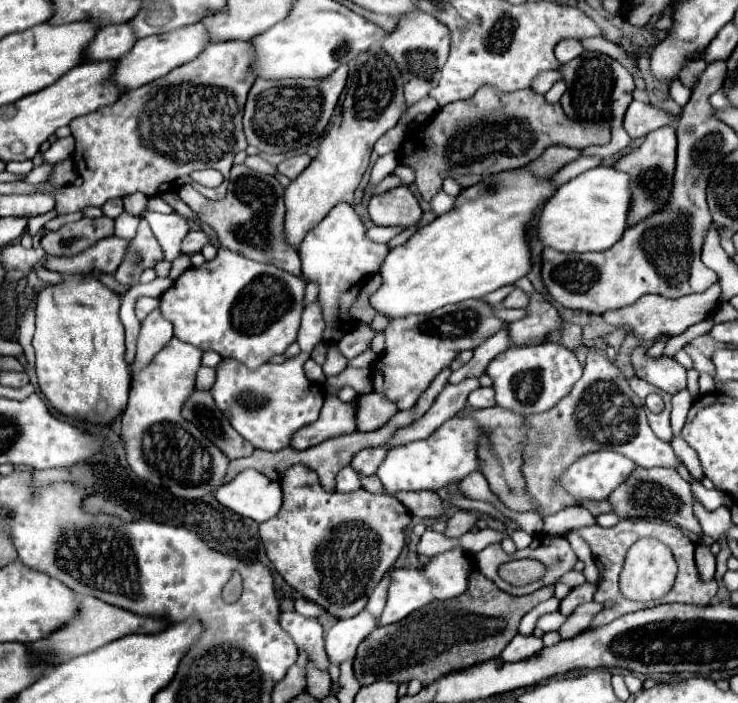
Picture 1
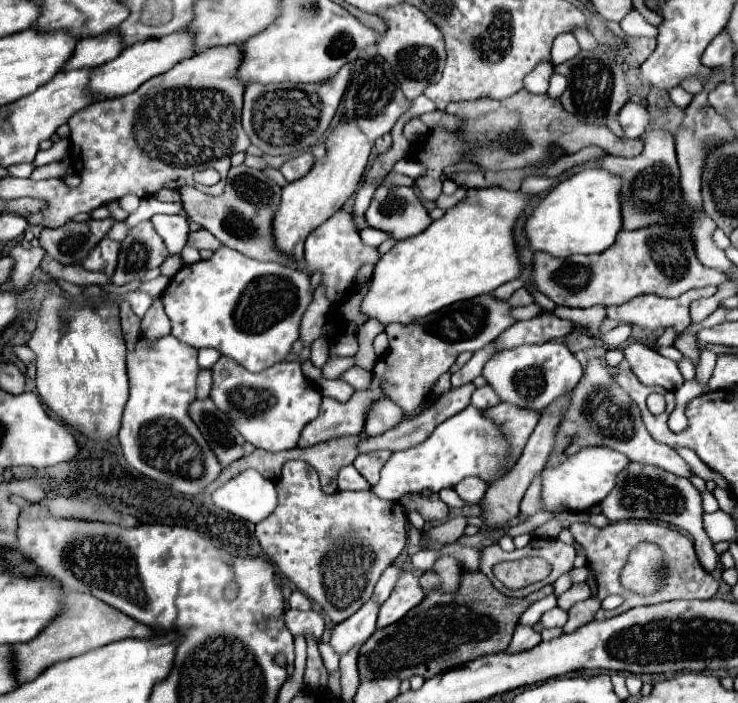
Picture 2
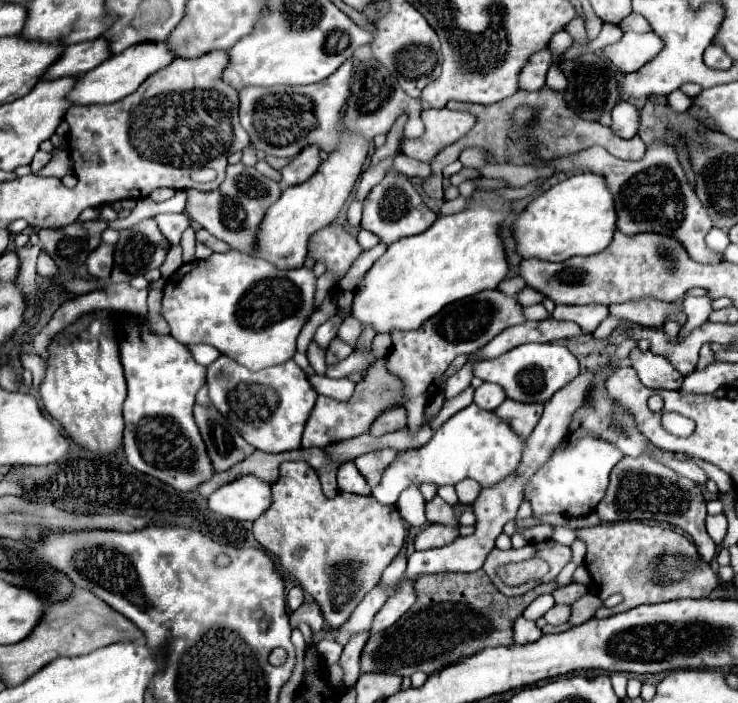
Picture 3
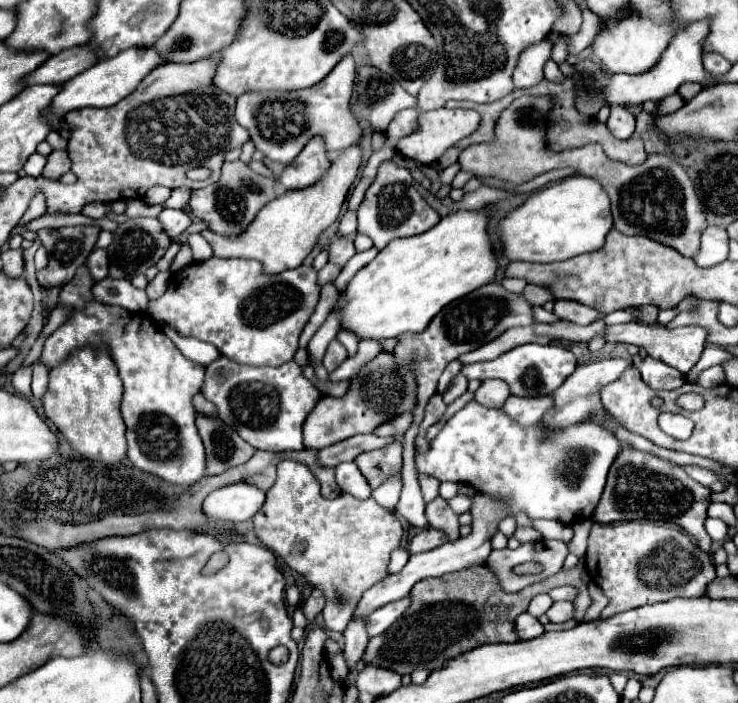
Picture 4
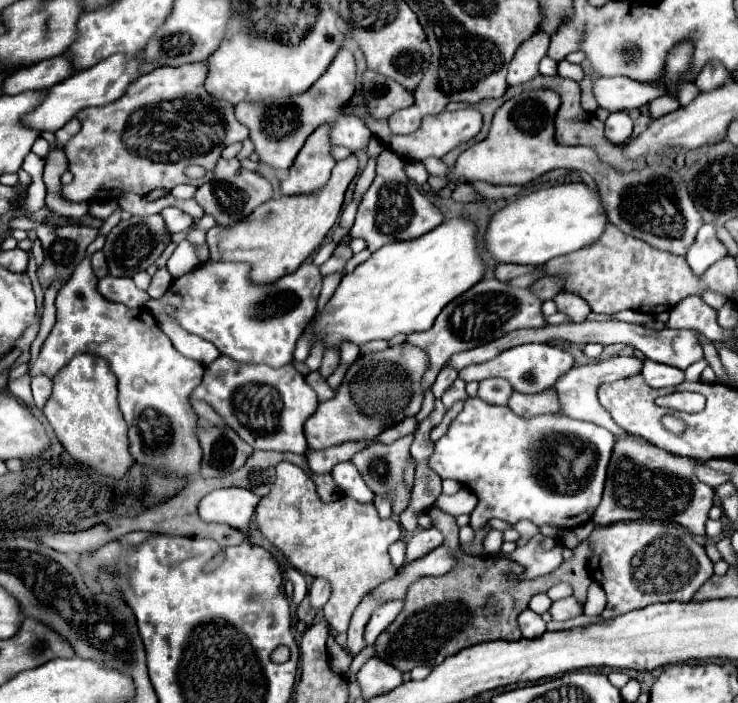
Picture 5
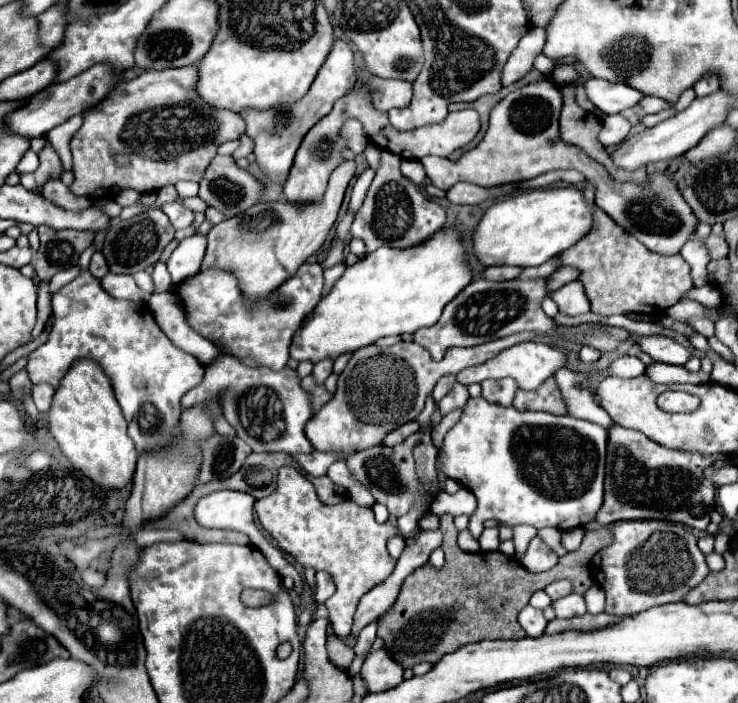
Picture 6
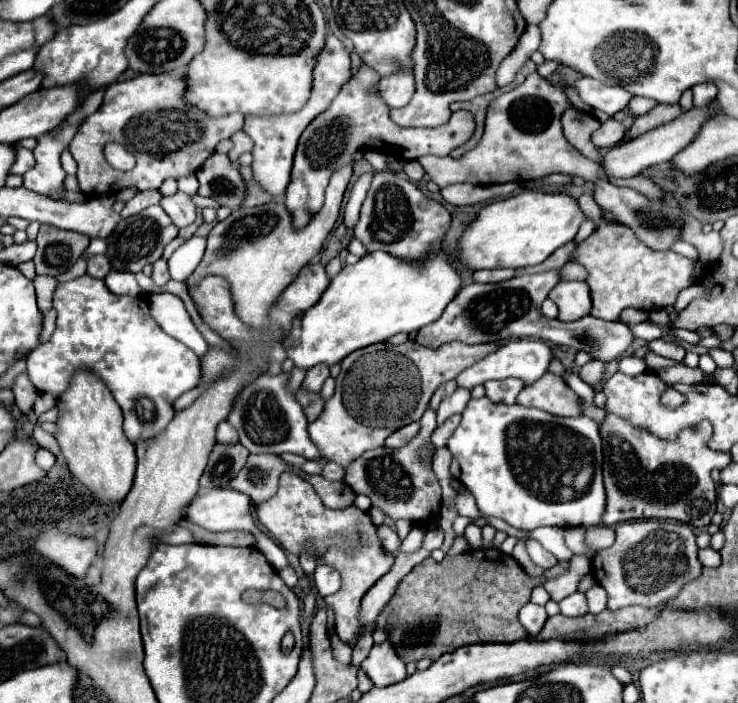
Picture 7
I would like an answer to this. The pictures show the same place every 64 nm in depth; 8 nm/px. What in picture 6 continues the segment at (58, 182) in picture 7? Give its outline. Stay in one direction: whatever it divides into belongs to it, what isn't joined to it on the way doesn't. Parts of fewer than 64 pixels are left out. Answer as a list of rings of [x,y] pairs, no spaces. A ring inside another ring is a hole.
[[[46,144],[46,148],[38,154],[38,158],[40,158],[40,168],[38,168],[34,174],[19,174],[20,184],[22,184],[24,188],[34,188],[34,186],[40,186],[40,188],[42,188],[48,178],[58,178],[58,176],[62,174],[60,158],[58,158],[56,150],[54,150],[50,144]]]

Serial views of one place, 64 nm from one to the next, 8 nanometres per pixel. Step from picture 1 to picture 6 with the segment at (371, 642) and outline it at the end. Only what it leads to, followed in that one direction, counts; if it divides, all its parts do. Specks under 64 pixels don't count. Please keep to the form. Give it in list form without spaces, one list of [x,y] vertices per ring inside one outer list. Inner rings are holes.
[[[442,514],[440,516],[440,530],[446,536],[446,564],[442,570],[434,570],[430,566],[414,570],[402,584],[398,600],[392,606],[392,612],[382,618],[378,636],[384,640],[384,650],[390,654],[392,660],[396,660],[402,668],[412,668],[414,664],[428,662],[436,664],[444,654],[456,652],[464,644],[470,642],[480,642],[480,640],[518,640],[524,638],[524,630],[518,624],[518,612],[528,604],[530,596],[536,590],[544,590],[548,584],[556,580],[570,580],[574,584],[576,594],[584,594],[592,584],[592,576],[588,566],[592,557],[610,544],[610,530],[608,528],[596,528],[588,530],[580,547],[573,552],[568,552],[566,556],[560,558],[556,568],[542,572],[542,574],[530,574],[518,560],[512,556],[506,556],[502,552],[476,552],[476,554],[466,554],[458,548],[456,544],[456,526],[454,526],[454,516]]]

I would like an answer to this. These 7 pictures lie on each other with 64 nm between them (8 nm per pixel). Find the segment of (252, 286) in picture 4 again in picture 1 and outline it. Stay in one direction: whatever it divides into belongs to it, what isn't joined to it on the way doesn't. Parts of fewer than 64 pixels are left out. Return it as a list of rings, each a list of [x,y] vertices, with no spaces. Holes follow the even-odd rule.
[[[220,248],[214,260],[198,268],[188,268],[188,272],[184,272],[184,276],[160,296],[160,312],[172,322],[178,340],[194,344],[200,350],[214,350],[224,358],[236,358],[248,368],[258,368],[272,356],[284,354],[284,350],[296,340],[300,314],[304,310],[304,288],[306,280],[302,276],[292,276],[272,264],[260,264]]]

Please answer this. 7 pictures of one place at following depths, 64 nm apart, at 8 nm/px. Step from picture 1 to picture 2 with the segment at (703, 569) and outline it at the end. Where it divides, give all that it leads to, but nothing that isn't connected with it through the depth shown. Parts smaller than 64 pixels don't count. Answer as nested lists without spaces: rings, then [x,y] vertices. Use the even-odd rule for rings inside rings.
[[[632,462],[618,476],[616,488],[600,502],[600,506],[602,506],[602,514],[606,518],[610,518],[612,522],[626,520],[626,518],[646,518],[646,520],[662,520],[662,522],[668,522],[668,524],[674,524],[674,526],[686,530],[694,538],[696,556],[698,556],[698,562],[702,564],[702,568],[710,574],[714,572],[714,568],[718,564],[718,554],[712,548],[712,540],[704,532],[704,526],[702,526],[704,510],[702,510],[700,492],[690,484],[690,480],[678,478],[674,474],[666,474],[660,468]]]

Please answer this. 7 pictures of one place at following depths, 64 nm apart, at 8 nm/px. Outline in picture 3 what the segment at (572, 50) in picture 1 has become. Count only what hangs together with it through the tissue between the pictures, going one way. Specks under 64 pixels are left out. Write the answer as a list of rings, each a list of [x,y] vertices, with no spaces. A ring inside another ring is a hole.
[[[562,30],[550,40],[550,52],[552,52],[552,62],[560,62],[562,60],[562,56],[564,56],[564,52],[570,48],[574,44],[574,40],[572,40],[572,36],[568,34],[568,32]]]

